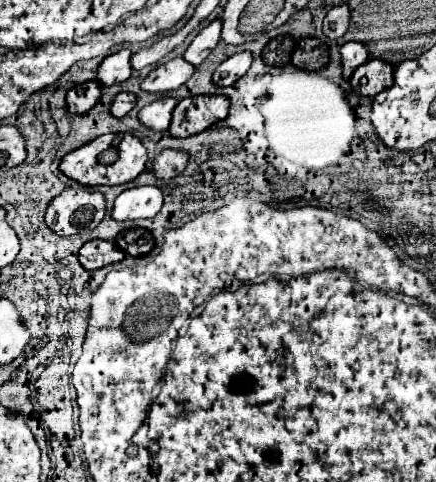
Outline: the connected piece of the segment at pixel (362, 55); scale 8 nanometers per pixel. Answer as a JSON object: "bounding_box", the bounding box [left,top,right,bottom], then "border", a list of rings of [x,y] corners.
{"bounding_box":[341,41,369,79],"border":[[[349,41],[341,47],[341,69],[343,69],[343,77],[349,79],[351,73],[363,65],[365,61],[369,59],[369,51],[367,51],[367,45],[361,45],[361,43],[355,43],[355,41]]]}

